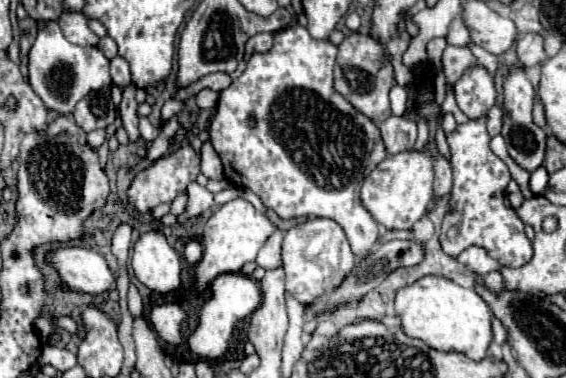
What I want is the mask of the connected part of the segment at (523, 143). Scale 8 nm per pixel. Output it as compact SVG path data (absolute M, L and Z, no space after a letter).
M513 64L509 68L509 74L505 76L505 82L503 82L503 128L501 128L501 136L507 142L509 156L527 172L533 172L535 168L541 166L541 162L545 158L545 138L547 138L545 132L539 126L535 126L535 122L531 118L533 98L535 98L535 88L527 78L525 66Z

